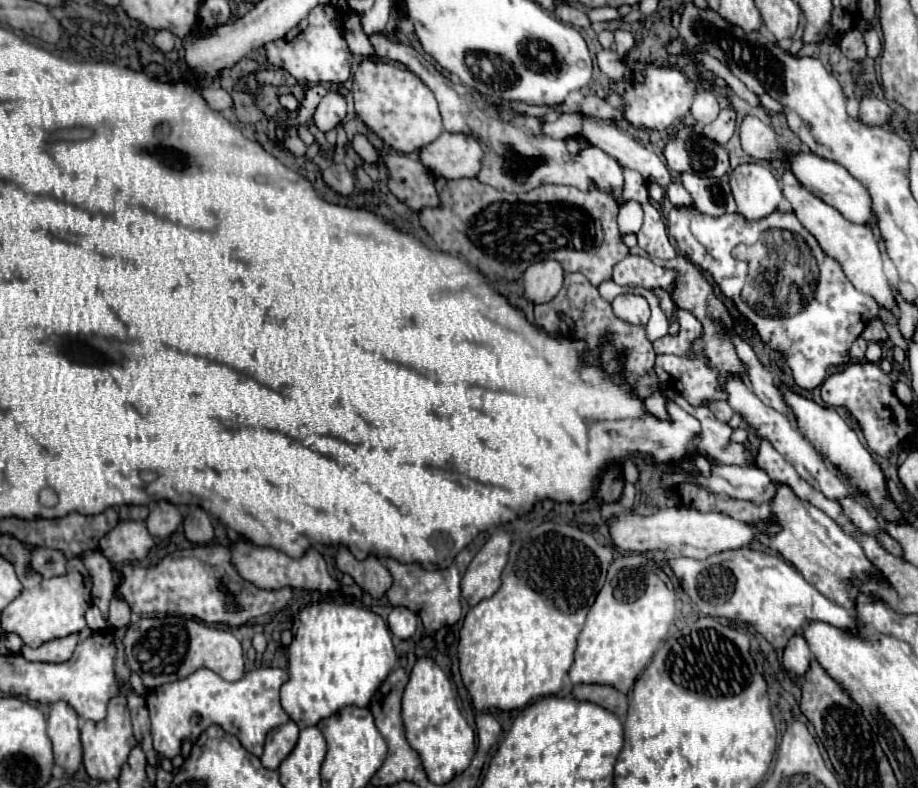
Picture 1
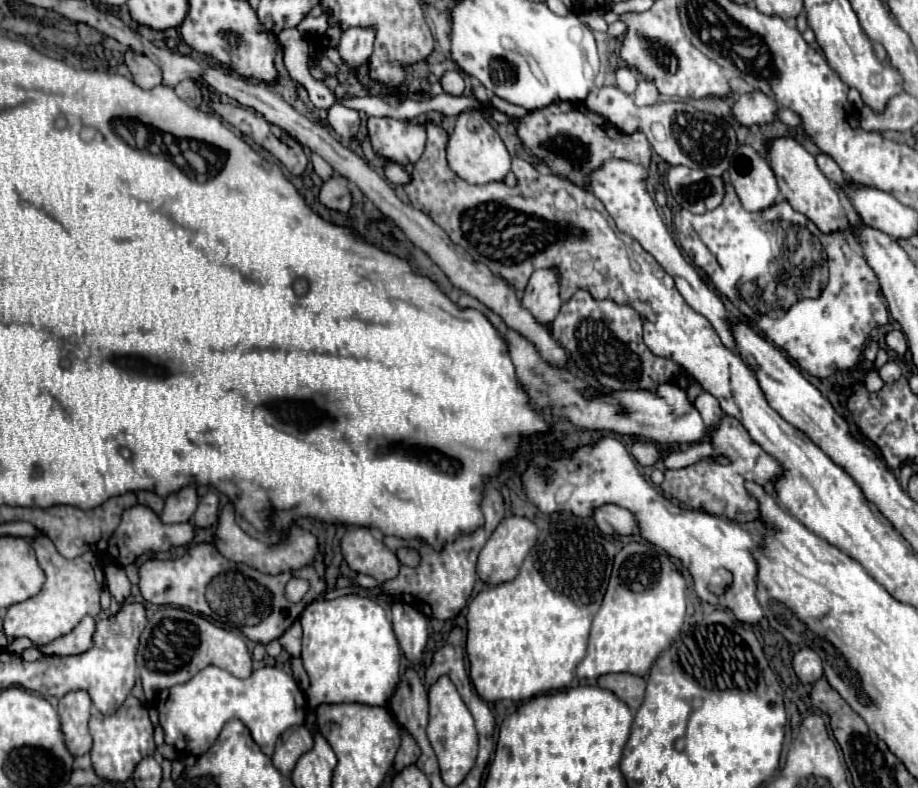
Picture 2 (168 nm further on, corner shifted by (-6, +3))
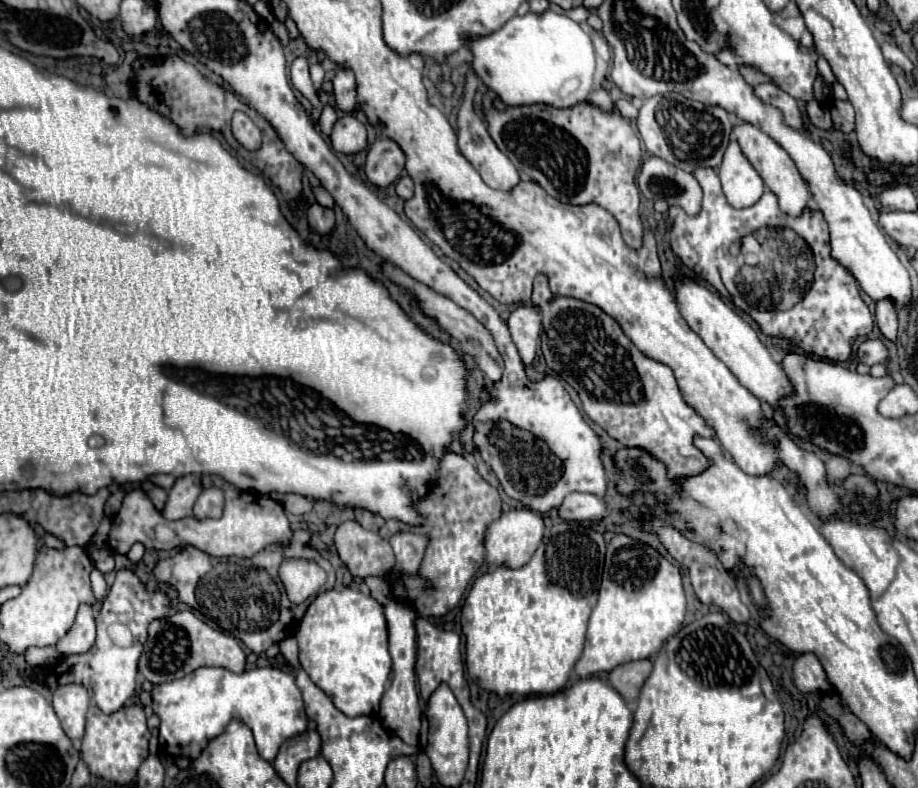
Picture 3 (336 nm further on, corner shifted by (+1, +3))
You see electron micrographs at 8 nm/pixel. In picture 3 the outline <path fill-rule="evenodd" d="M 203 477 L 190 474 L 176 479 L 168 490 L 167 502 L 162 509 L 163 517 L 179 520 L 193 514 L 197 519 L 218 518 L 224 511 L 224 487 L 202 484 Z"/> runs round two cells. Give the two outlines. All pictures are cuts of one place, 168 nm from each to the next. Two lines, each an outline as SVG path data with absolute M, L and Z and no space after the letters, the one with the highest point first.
M190 474L176 479L168 490L167 502L162 509L163 517L168 520L179 520L193 514L194 503L205 488L204 481L199 474Z
M205 486L196 503L194 503L193 516L197 519L218 518L224 511L224 487Z

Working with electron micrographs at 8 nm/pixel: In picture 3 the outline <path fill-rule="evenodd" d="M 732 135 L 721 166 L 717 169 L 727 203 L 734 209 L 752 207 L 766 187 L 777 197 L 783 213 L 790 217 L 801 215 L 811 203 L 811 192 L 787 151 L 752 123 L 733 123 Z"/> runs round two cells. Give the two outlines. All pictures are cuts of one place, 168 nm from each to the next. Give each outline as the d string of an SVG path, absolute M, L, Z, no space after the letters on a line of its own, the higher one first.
M740 121L733 123L732 135L739 142L739 147L749 163L763 179L764 186L777 197L779 209L790 217L801 215L803 209L811 203L811 192L787 151L752 123Z
M733 136L717 172L727 203L734 209L752 207L763 195L763 179L749 163Z

